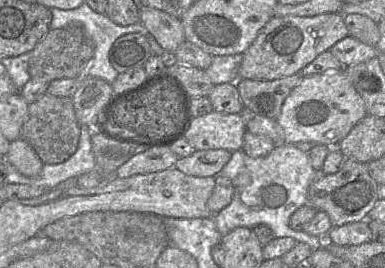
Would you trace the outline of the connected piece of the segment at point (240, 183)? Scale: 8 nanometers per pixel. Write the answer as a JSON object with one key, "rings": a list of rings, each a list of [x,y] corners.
{"rings":[[[287,143],[275,147],[269,155],[259,158],[250,157],[242,150],[237,150],[232,152],[229,162],[219,174],[229,178],[234,186],[231,202],[212,215],[222,236],[238,227],[254,228],[264,224],[270,227],[275,237],[293,237],[297,242],[308,244],[312,250],[323,246],[324,239],[311,236],[304,230],[293,230],[289,225],[291,215],[308,203],[308,189],[319,175],[311,166],[308,153],[295,144]]]}

